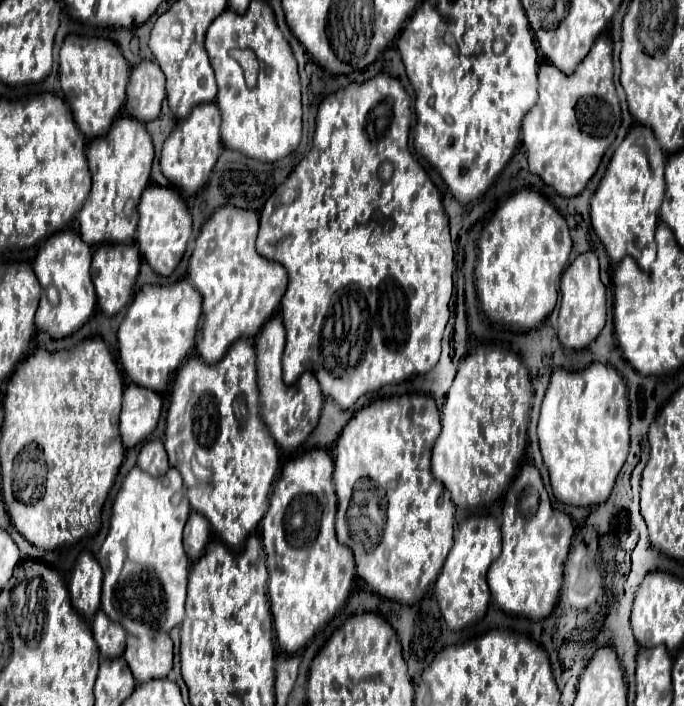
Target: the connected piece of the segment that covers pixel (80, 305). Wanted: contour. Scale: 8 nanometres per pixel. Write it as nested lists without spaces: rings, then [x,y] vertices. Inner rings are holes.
[[[74,231],[54,233],[38,247],[38,255],[34,259],[34,273],[42,287],[40,305],[34,317],[34,325],[38,331],[48,333],[52,339],[64,339],[76,333],[90,319],[96,307],[90,261],[92,247],[86,245]]]

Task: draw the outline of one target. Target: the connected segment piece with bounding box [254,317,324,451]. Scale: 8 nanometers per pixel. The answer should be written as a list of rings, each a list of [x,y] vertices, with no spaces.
[[[272,317],[264,323],[262,331],[256,337],[256,371],[258,371],[258,391],[260,391],[260,419],[268,427],[270,437],[282,451],[294,451],[316,427],[324,397],[316,377],[308,371],[304,373],[304,381],[296,381],[294,385],[286,385],[282,381],[282,351],[284,351],[284,325],[280,317]]]

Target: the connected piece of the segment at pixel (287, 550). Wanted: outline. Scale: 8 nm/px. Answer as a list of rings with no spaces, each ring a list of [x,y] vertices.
[[[312,449],[292,461],[288,461],[278,475],[272,495],[270,507],[262,519],[260,535],[264,543],[264,551],[268,557],[268,595],[270,609],[274,619],[276,641],[280,649],[288,655],[302,651],[318,633],[320,627],[332,621],[332,617],[346,605],[346,599],[352,591],[354,583],[354,555],[346,545],[340,545],[334,531],[334,515],[336,515],[336,493],[332,483],[334,461],[324,449]]]

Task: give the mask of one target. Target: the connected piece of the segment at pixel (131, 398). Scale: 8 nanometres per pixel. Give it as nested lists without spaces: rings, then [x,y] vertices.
[[[128,385],[120,413],[120,435],[124,447],[134,447],[144,441],[156,427],[162,409],[162,399],[146,387]]]

